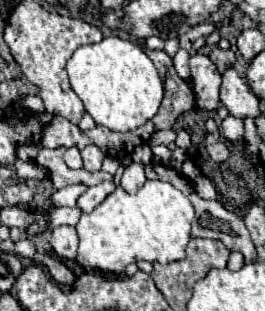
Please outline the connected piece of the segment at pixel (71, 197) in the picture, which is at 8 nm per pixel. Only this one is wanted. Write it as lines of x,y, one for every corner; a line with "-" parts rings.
77,184
77,186
65,186
65,188
57,190
59,192
59,198
57,200
63,200
61,204
75,206
75,202
77,202
79,194
83,194
83,190
85,190
85,186
81,186
81,184

